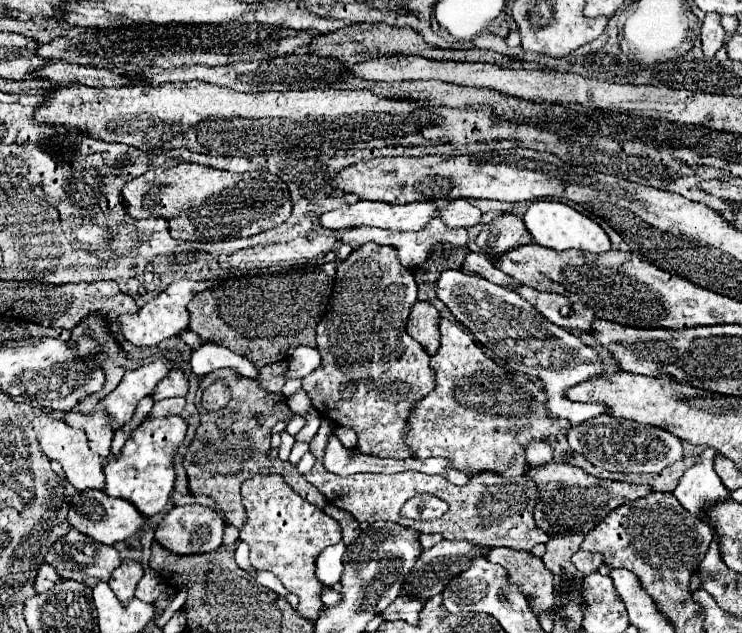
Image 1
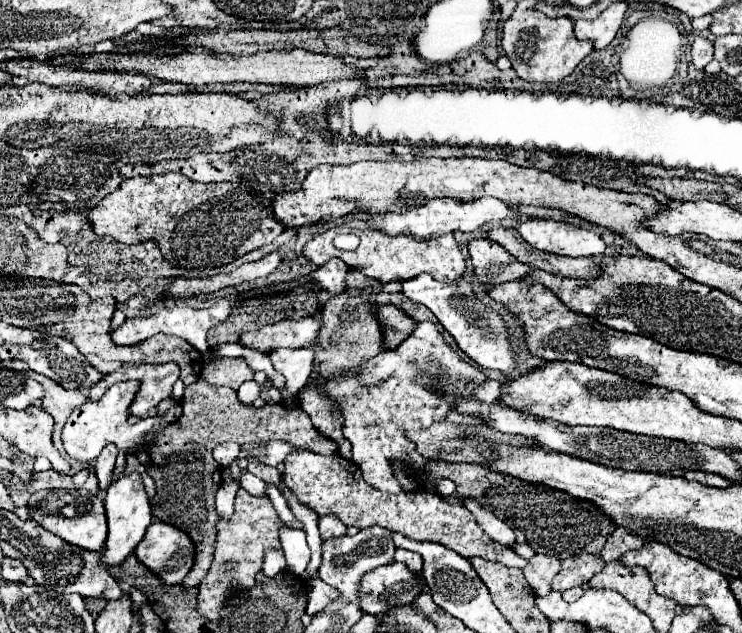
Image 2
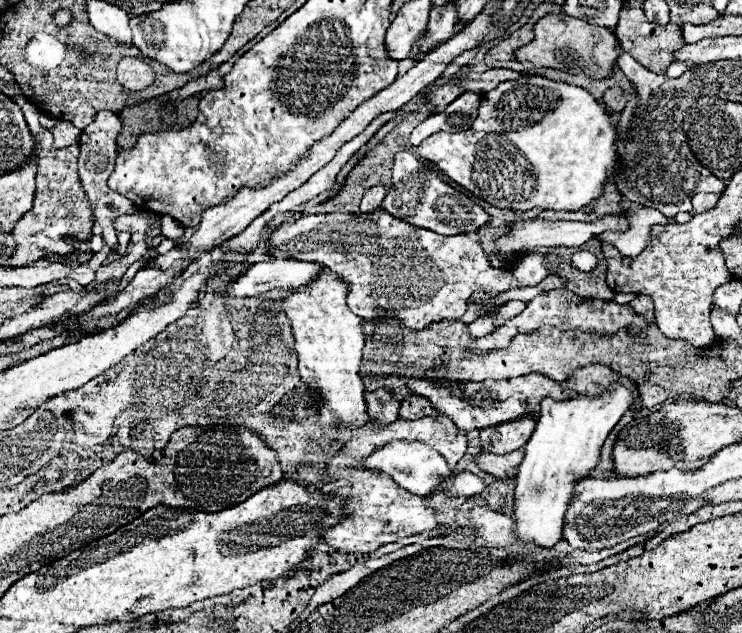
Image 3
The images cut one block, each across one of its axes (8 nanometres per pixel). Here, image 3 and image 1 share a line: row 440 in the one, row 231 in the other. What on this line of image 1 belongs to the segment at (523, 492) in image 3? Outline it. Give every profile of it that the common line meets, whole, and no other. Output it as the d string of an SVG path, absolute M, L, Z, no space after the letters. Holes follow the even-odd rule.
M536 200L536 202L532 202L522 220L524 220L526 230L532 236L532 242L536 242L540 246L546 246L546 248L552 248L552 250L576 248L576 250L594 252L594 254L602 254L602 252L610 250L610 240L608 240L606 232L600 228L600 224L596 224L588 216L576 212L574 208L570 208L568 204L562 204L558 200Z

